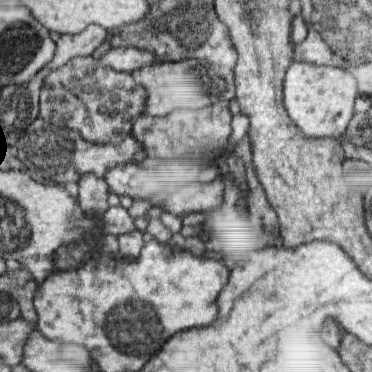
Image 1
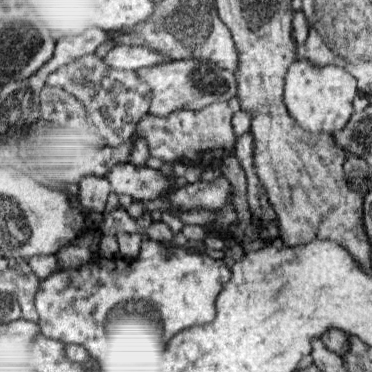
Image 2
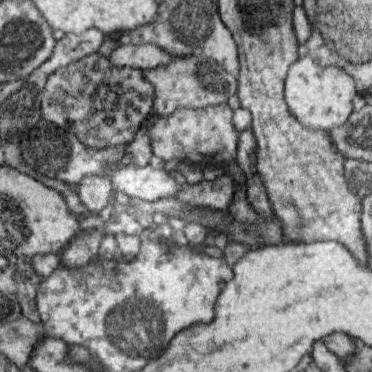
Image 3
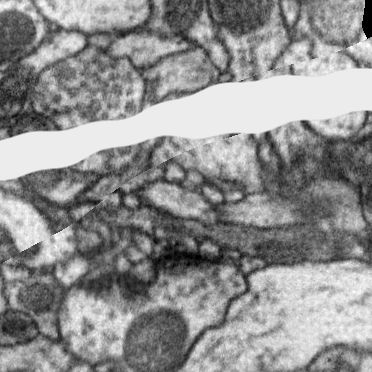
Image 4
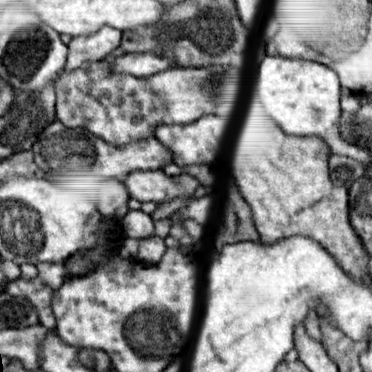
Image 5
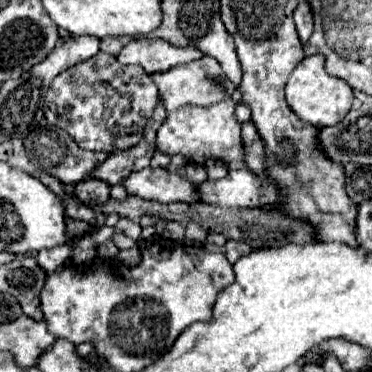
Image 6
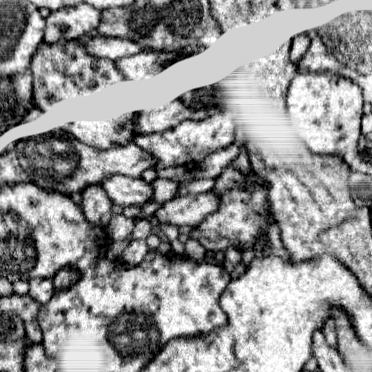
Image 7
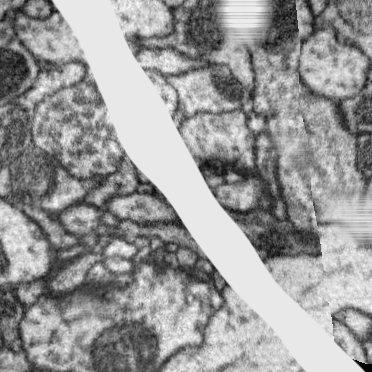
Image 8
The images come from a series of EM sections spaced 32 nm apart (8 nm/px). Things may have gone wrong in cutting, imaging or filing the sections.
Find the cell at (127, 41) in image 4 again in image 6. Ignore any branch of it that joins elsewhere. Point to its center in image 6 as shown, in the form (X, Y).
(156, 56)

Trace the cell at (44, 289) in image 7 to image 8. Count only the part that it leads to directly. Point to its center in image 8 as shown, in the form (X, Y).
(28, 294)

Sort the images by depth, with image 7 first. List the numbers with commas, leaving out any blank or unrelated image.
7, 5, 1, 2, 3, 8, 6, 4

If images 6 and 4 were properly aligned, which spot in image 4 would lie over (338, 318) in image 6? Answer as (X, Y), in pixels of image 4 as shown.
(351, 325)

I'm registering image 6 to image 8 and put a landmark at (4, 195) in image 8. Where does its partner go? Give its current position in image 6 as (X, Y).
(20, 166)

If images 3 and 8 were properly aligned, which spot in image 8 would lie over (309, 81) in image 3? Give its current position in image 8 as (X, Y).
(323, 54)

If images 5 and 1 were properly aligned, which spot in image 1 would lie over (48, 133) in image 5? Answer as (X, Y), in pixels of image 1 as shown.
(30, 129)

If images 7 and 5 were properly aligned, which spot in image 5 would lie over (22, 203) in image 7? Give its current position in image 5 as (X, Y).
(32, 195)

